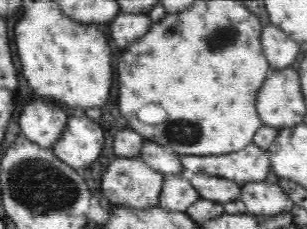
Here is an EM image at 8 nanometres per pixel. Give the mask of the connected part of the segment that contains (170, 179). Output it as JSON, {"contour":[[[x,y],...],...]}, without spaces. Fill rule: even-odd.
{"contour":[[[188,174],[164,175],[159,207],[169,211],[185,212],[191,204],[195,204],[199,200],[197,190],[183,176],[188,176]]]}

